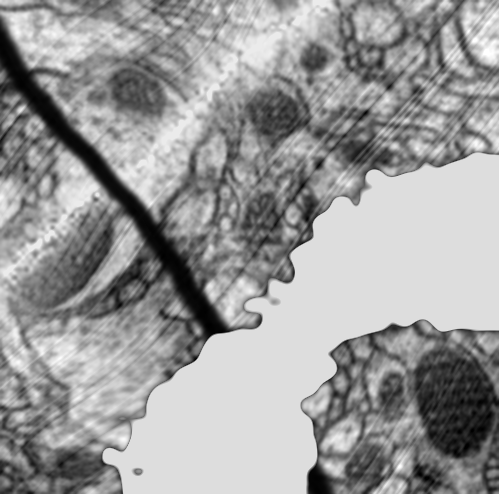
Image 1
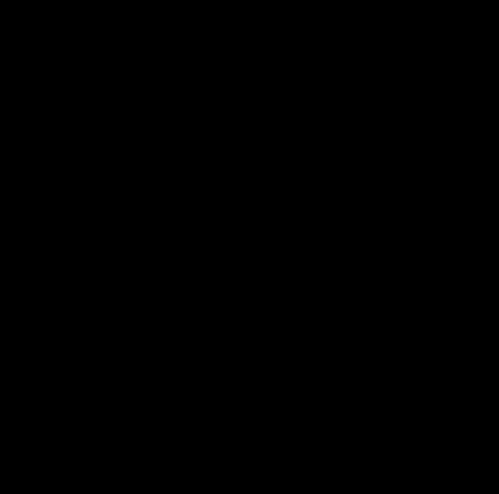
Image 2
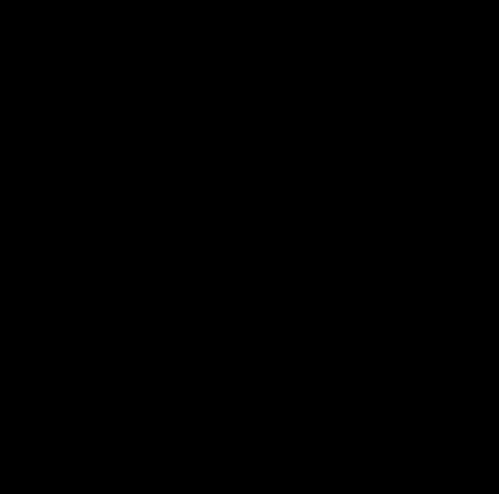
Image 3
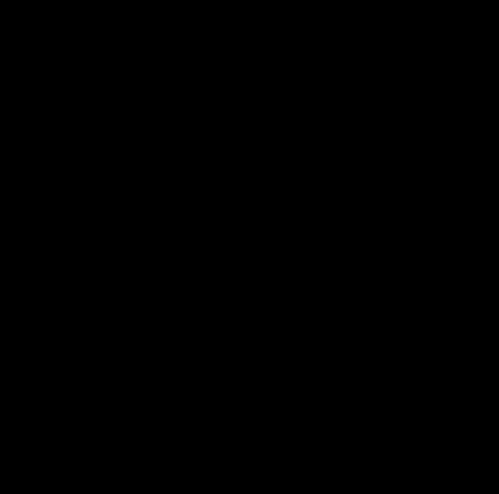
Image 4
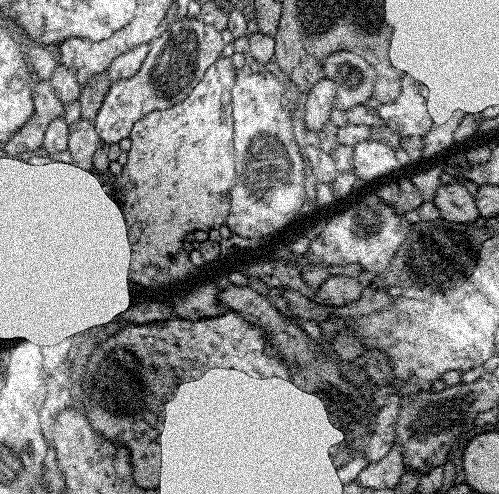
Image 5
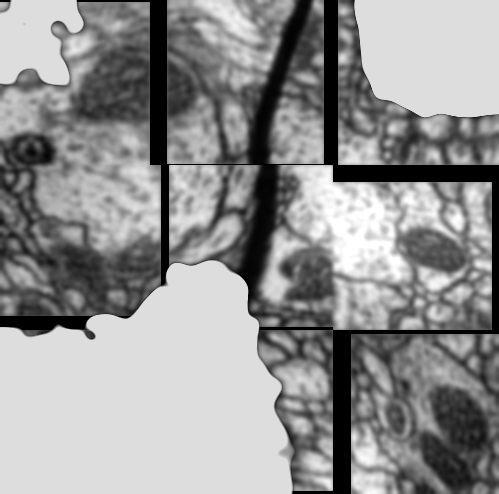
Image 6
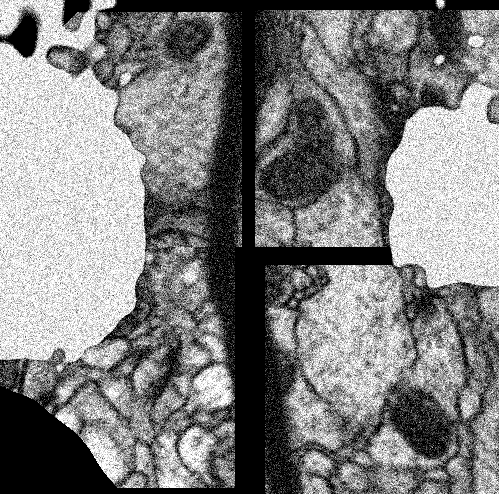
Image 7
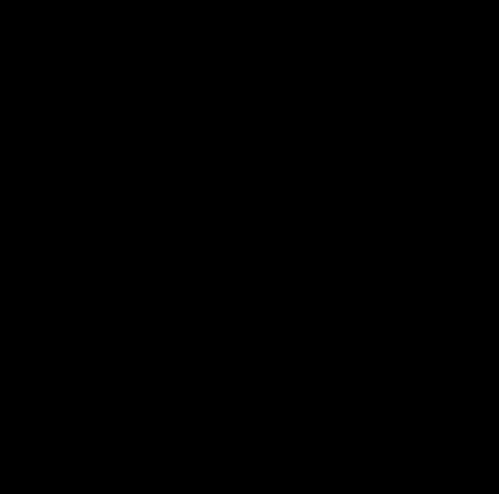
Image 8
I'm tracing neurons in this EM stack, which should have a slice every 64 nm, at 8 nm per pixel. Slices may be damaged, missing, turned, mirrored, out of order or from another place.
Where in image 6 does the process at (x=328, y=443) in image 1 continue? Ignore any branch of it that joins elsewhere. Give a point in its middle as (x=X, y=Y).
(x=365, y=444)

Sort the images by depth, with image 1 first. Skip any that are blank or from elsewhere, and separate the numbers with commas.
1, 5, 6, 7

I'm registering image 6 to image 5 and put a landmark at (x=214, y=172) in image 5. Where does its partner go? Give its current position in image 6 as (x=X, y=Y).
(x=327, y=228)

